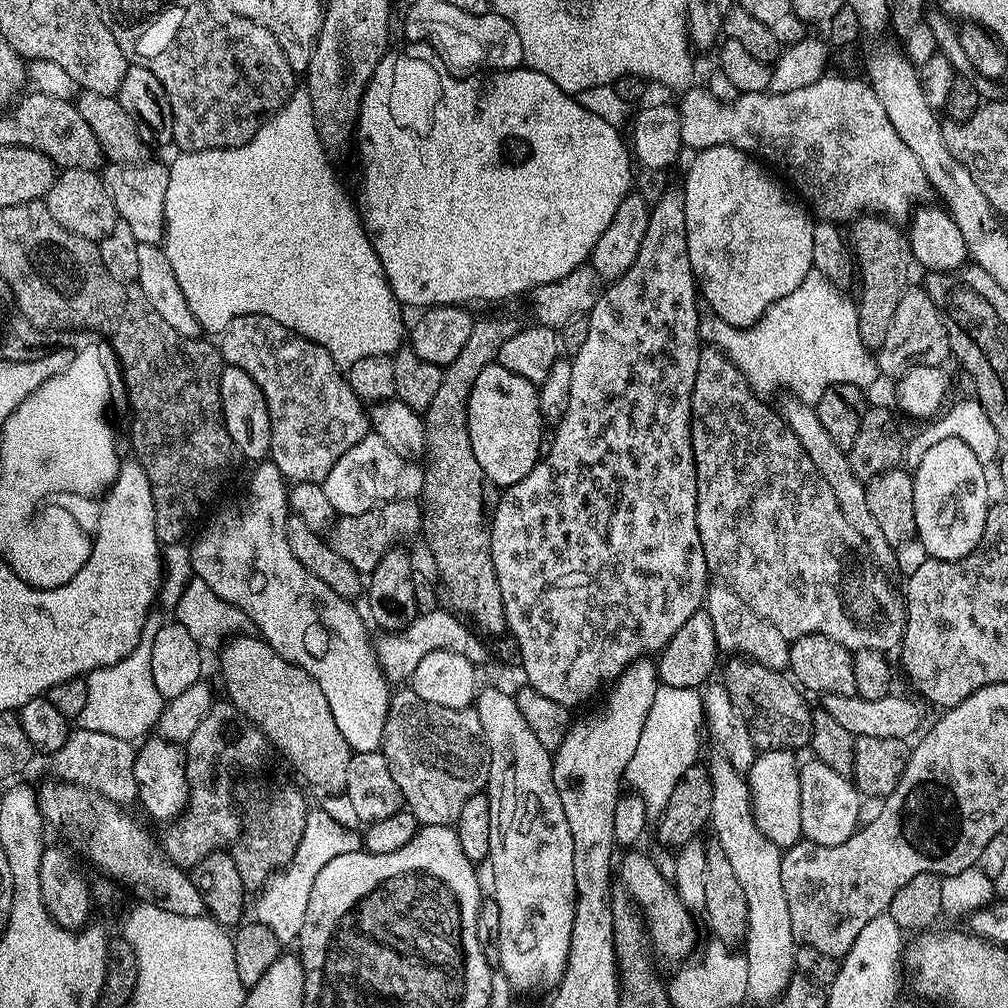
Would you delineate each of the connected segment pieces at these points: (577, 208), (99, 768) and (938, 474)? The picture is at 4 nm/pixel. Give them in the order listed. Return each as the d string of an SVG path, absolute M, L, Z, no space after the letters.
M408 42L403 46L397 47L396 50L397 52L395 50L385 52L380 59L378 66L372 72L368 88L364 91L364 97L360 103L358 136L364 139L360 144L360 160L368 165L364 168L364 181L360 184L360 200L358 198L358 204L362 209L362 216L366 221L366 227L369 236L372 238L374 250L382 262L382 270L390 282L392 293L400 301L401 305L408 307L409 304L410 307L416 308L415 310L423 310L437 304L458 304L464 306L469 303L467 300L504 300L507 296L516 296L519 292L528 294L538 286L549 284L558 278L566 278L566 274L570 274L570 270L574 270L585 263L591 257L598 238L602 238L602 230L606 230L606 226L610 226L610 222L614 218L614 214L618 214L618 206L622 206L622 198L626 198L633 191L632 168L634 169L634 157L630 151L629 141L625 137L624 140L620 137L619 130L606 117L599 116L596 112L591 112L584 104L579 104L576 101L579 99L573 93L562 91L554 82L550 82L550 78L546 78L546 74L538 74L538 70L533 68L521 66L507 70L496 70L491 74L481 75L484 76L481 80L468 80L472 78L461 78L457 75L453 69L444 63L444 58L439 51L427 42Z
M81 727L73 729L59 748L51 755L51 775L67 784L81 785L89 792L102 793L121 806L137 801L137 782L134 779L135 745L104 732L94 732Z
M954 438L930 446L914 465L916 534L931 559L957 560L978 546L990 507L988 476L984 472L987 472L986 465L978 462L974 450Z

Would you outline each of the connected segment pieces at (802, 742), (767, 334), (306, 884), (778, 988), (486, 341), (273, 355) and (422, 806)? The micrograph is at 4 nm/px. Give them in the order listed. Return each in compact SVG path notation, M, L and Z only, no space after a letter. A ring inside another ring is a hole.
M732 658L724 668L722 683L724 689L730 694L730 702L738 706L738 714L746 718L746 726L750 730L750 738L754 741L760 752L770 750L793 750L807 749L812 743L812 714L813 709L808 708L805 693L784 672L775 672L758 662L747 658Z
M813 270L806 278L802 278L798 290L790 290L786 298L778 298L778 302L774 302L766 310L766 314L762 314L762 318L758 318L758 322L748 328L735 328L711 314L701 315L700 339L725 352L730 362L734 362L734 366L742 370L749 386L757 394L787 390L797 400L815 405L817 398L833 384L853 384L868 390L878 380L876 357L862 342L862 334L858 334L856 300L844 295L822 273Z
M312 810L306 818L306 826L302 834L302 842L298 842L298 850L288 865L273 872L263 888L259 889L256 900L255 923L266 926L280 940L281 945L295 941L300 935L306 906L310 906L310 890L314 890L314 878L318 878L318 870L326 866L326 862L338 858L338 854L350 854L361 851L362 840L353 829L344 828L330 814L323 810Z
M716 758L713 764L707 765L708 776L712 779L714 802L712 803L712 819L710 832L716 835L715 843L726 850L726 858L730 858L730 866L734 870L738 882L742 882L742 891L746 893L746 918L748 934L742 941L742 954L746 958L746 990L751 1003L771 1006L784 993L786 986L792 981L796 972L797 943L790 926L790 906L786 906L786 890L782 890L782 849L762 830L758 830L756 820L752 816L752 791L748 789L748 781L730 762Z
M484 316L481 320L479 317L473 323L470 338L466 338L466 346L462 346L458 358L443 369L441 386L435 391L428 410L423 413L424 429L428 435L428 469L424 472L422 536L428 539L428 548L432 551L432 560L445 590L461 608L459 611L473 625L476 623L475 627L485 637L505 635L508 623L490 550L490 481L482 466L478 466L478 458L474 458L474 450L470 446L468 399L474 378L478 378L486 366L496 363L502 342L506 342L506 338L514 338L521 327L521 321L512 316Z
M246 314L234 318L234 322L226 326L226 330L219 337L218 347L225 365L233 364L246 370L246 374L250 374L250 378L258 382L266 398L266 406L270 410L272 431L270 458L284 475L285 481L293 485L298 483L323 485L334 462L338 462L338 458L342 458L342 454L346 454L350 446L358 443L363 436L369 435L370 416L365 405L354 394L354 390L348 384L347 375L336 365L334 358L330 358L328 351L315 344L313 340L308 340L297 332L291 332L269 316Z
M408 686L401 687L397 692L400 693L397 696L395 693L388 701L388 717L384 727L382 745L383 754L394 774L394 782L398 782L407 811L413 812L421 825L455 825L466 798L484 792L490 784L492 775L490 745L484 737L482 722L478 722L475 707L434 706L430 702L418 698L418 694Z

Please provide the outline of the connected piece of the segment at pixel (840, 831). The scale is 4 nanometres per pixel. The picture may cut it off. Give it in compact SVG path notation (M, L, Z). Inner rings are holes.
M812 758L809 761L809 764L806 762L800 764L800 813L803 839L812 840L822 846L838 846L849 840L858 830L862 820L860 815L862 797L849 777L838 774L838 770L830 770L830 766L826 766L821 760Z

